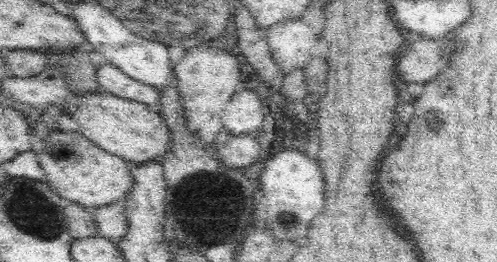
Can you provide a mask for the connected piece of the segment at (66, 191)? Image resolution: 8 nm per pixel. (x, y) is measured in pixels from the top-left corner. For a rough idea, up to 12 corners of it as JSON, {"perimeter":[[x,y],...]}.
{"perimeter":[[75,131],[34,153],[63,202],[92,210],[129,194],[131,162]]}

